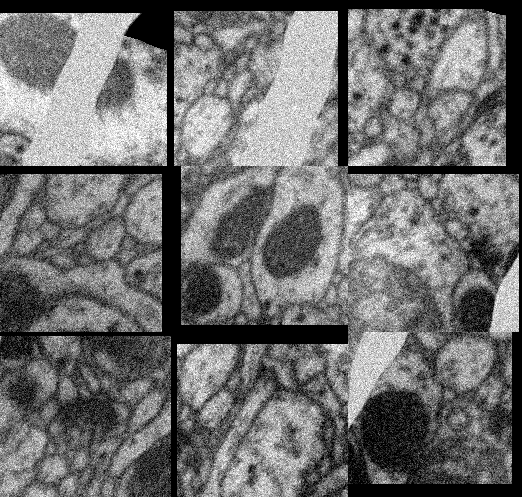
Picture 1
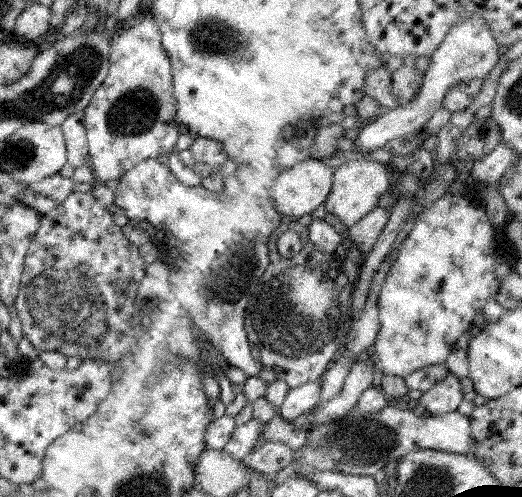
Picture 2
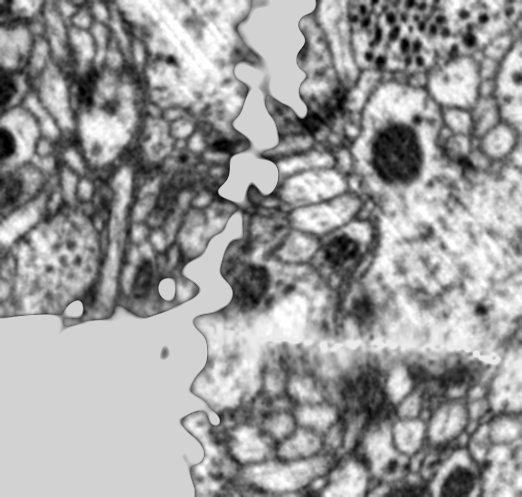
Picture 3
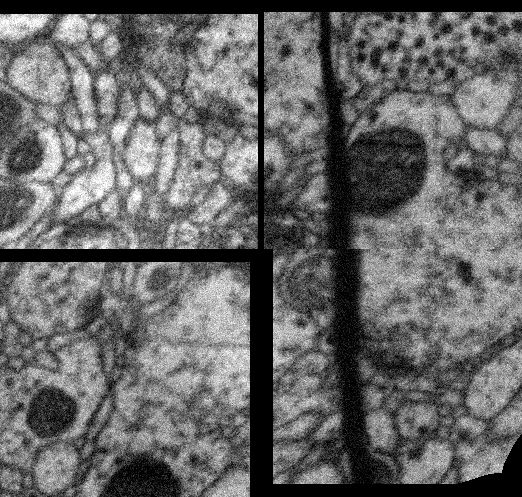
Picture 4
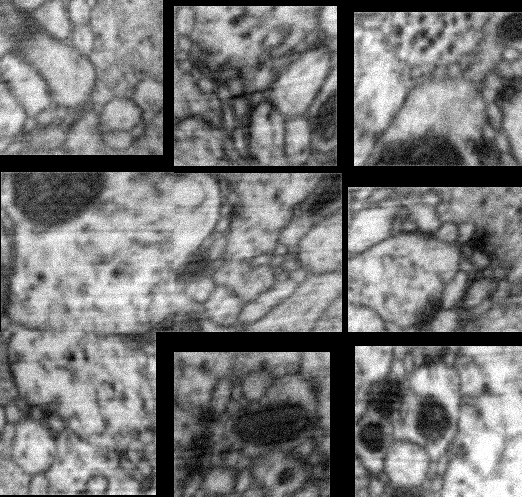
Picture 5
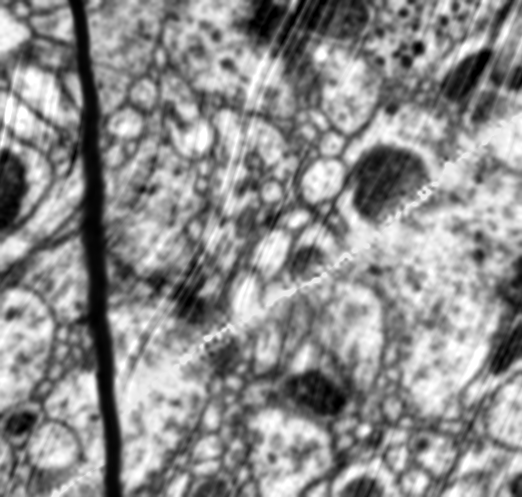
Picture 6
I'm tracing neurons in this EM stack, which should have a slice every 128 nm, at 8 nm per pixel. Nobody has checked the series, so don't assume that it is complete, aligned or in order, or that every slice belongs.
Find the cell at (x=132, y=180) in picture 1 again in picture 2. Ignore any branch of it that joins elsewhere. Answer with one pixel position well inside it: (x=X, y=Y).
(x=515, y=291)

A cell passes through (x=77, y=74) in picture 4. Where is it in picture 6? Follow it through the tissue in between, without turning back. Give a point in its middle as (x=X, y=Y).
(x=60, y=25)

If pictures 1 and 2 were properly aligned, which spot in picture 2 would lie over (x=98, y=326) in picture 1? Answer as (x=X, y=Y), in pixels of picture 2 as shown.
(x=442, y=474)

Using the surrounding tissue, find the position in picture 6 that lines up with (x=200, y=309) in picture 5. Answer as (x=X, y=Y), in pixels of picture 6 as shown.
(x=393, y=471)

